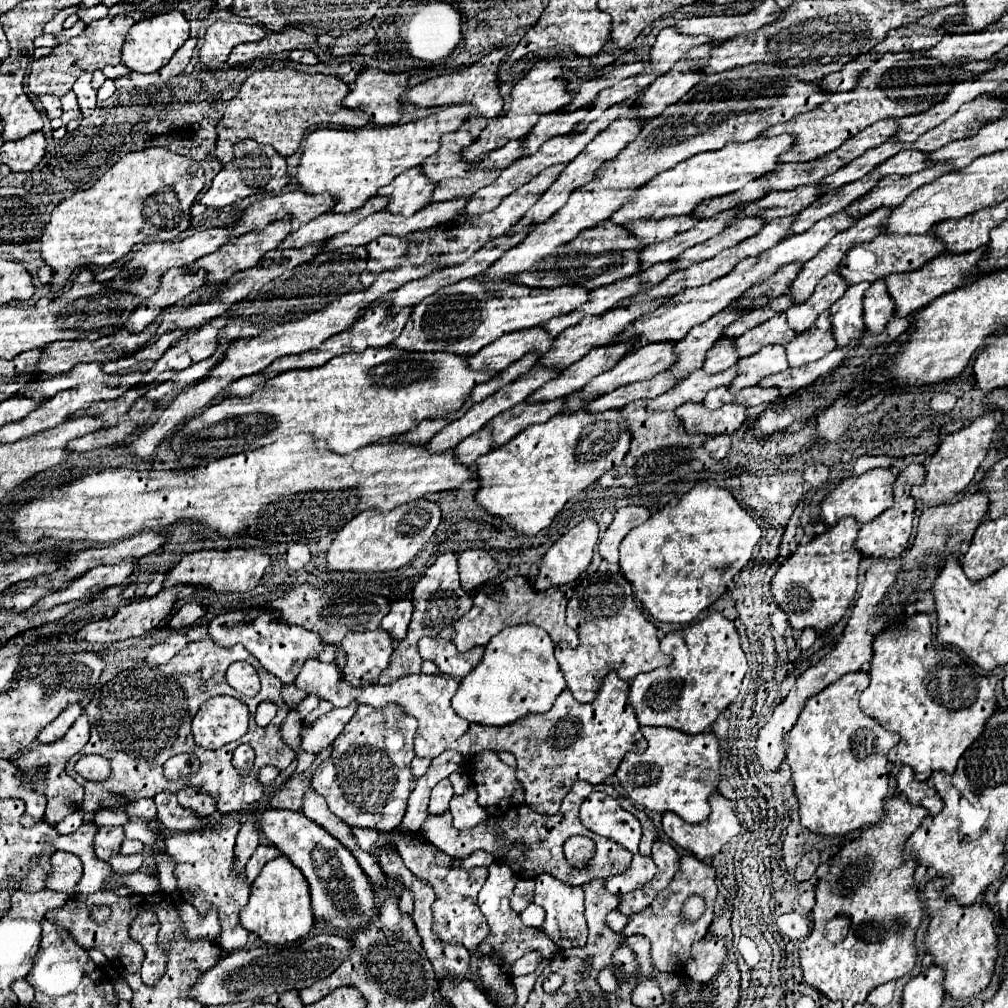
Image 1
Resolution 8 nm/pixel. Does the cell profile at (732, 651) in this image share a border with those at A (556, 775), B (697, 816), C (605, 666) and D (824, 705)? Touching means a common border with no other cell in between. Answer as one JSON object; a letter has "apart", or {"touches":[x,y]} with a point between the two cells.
{"A":{"touches":[631,706]},"B":{"touches":[674,729]},"C":{"touches":[664,653]},"D":"apart"}

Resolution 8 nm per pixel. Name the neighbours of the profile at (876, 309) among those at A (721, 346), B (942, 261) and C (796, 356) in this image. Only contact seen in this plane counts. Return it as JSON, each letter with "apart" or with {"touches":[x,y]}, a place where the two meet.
{"A":"apart","B":{"touches":[890,296]},"C":"apart"}

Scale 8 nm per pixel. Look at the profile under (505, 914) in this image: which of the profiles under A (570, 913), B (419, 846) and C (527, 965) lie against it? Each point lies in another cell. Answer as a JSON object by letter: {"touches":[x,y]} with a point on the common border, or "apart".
{"A":{"touches":[549,938]},"B":{"touches":[482,911]},"C":{"touches":[523,955]}}

